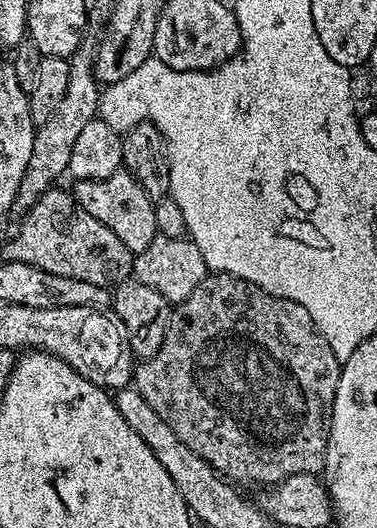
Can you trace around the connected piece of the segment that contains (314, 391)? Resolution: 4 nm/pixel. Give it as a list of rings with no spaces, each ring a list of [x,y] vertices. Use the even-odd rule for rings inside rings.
[[[208,273],[206,278],[189,292],[184,302],[178,303],[171,311],[171,318],[167,322],[167,331],[152,358],[142,359],[136,365],[133,375],[133,386],[145,396],[149,408],[173,428],[177,440],[185,444],[201,460],[205,460],[215,469],[216,474],[230,480],[232,483],[244,482],[247,486],[266,488],[283,482],[294,474],[318,475],[323,469],[323,461],[327,455],[327,432],[333,400],[337,396],[339,371],[341,363],[337,356],[333,356],[333,348],[329,348],[329,340],[321,336],[317,324],[313,324],[313,316],[288,298],[273,296],[265,292],[257,284],[249,284],[249,280],[241,280],[232,274]]]

